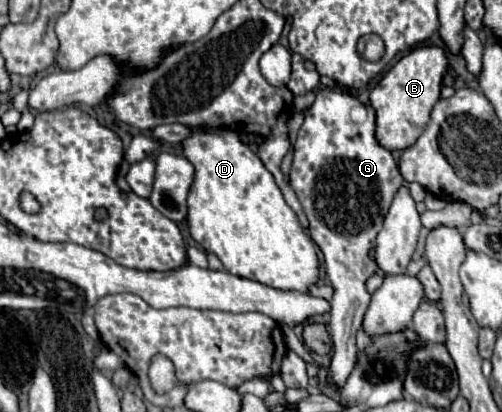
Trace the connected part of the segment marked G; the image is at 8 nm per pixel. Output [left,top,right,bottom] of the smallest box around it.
[289,88,403,386]

